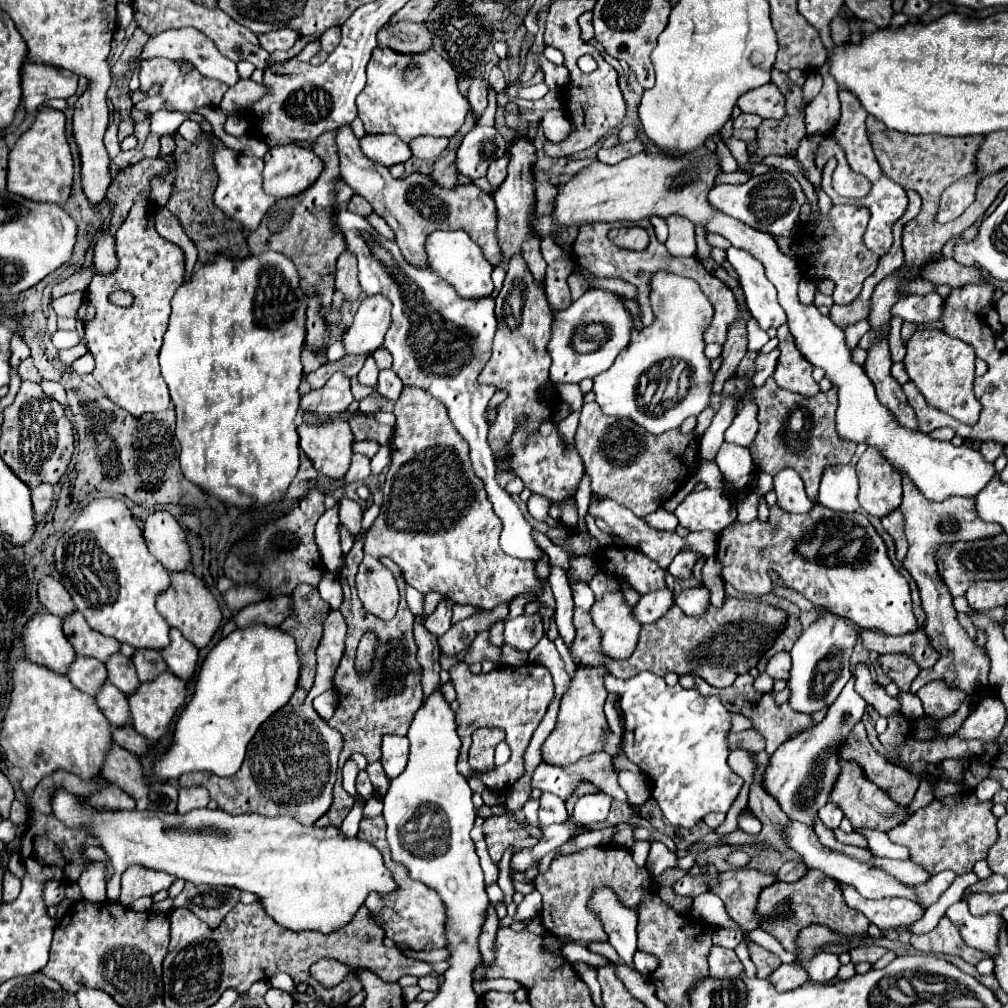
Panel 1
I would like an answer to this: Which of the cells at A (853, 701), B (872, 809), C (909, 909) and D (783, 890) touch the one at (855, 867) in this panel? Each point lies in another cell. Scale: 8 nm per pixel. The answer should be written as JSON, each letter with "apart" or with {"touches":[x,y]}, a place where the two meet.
{"A":{"touches":[801,822]},"B":"apart","C":{"touches":[881,898]},"D":{"touches":[827,874]}}

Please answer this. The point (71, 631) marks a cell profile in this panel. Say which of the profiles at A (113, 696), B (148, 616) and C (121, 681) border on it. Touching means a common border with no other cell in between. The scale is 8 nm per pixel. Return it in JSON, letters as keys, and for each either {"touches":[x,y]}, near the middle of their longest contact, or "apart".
{"A":"apart","B":{"touches":[97,631]},"C":{"touches":[111,656]}}

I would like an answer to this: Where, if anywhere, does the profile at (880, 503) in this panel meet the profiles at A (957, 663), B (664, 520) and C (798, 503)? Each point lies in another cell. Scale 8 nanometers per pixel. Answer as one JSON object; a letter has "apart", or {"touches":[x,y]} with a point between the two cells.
{"A":{"touches":[901,488]},"B":"apart","C":"apart"}

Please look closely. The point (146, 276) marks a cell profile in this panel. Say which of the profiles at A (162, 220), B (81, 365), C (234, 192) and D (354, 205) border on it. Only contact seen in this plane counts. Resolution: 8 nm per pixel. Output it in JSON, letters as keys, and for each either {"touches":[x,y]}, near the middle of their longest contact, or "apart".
{"A":{"touches":[170,242]},"B":{"touches":[94,360]},"C":"apart","D":"apart"}

